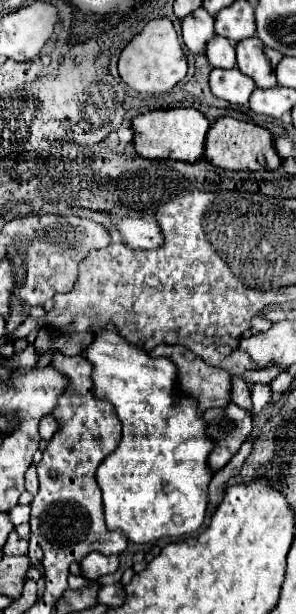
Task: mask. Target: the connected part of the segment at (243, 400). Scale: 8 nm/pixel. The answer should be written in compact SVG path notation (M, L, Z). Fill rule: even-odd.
M232 377L232 401L238 407L244 407L248 411L252 411L252 399L250 399L250 389L248 383L240 377Z

